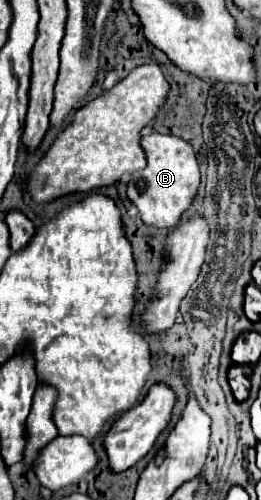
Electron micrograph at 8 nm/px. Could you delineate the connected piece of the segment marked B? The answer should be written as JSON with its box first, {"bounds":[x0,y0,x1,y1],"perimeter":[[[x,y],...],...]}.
{"bounds":[128,134,200,228],"perimeter":[[[146,134],[142,136],[142,146],[146,150],[148,166],[130,176],[128,198],[140,210],[142,220],[154,228],[174,228],[180,224],[182,214],[192,206],[198,186],[200,186],[200,168],[190,142],[178,136],[166,134]]]}

